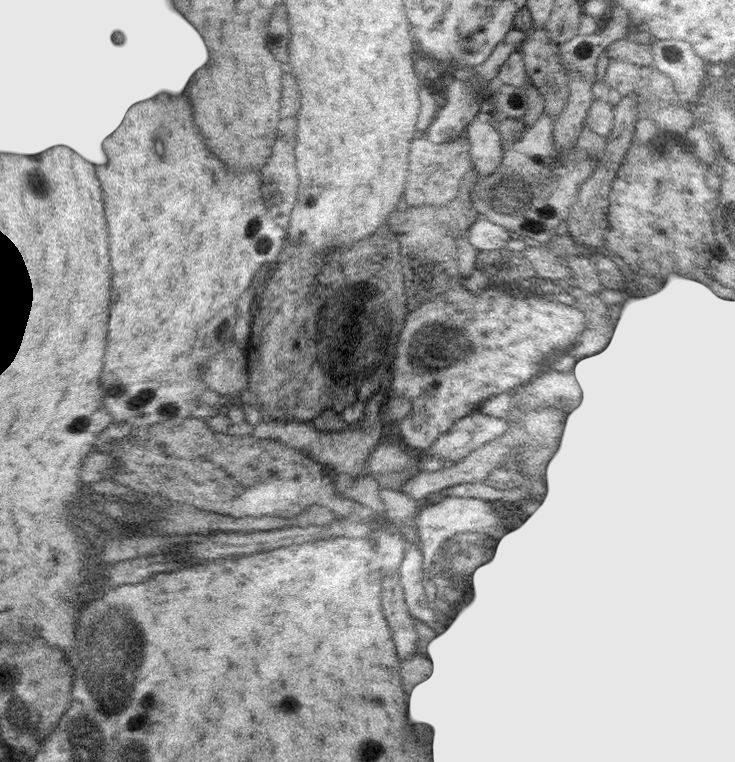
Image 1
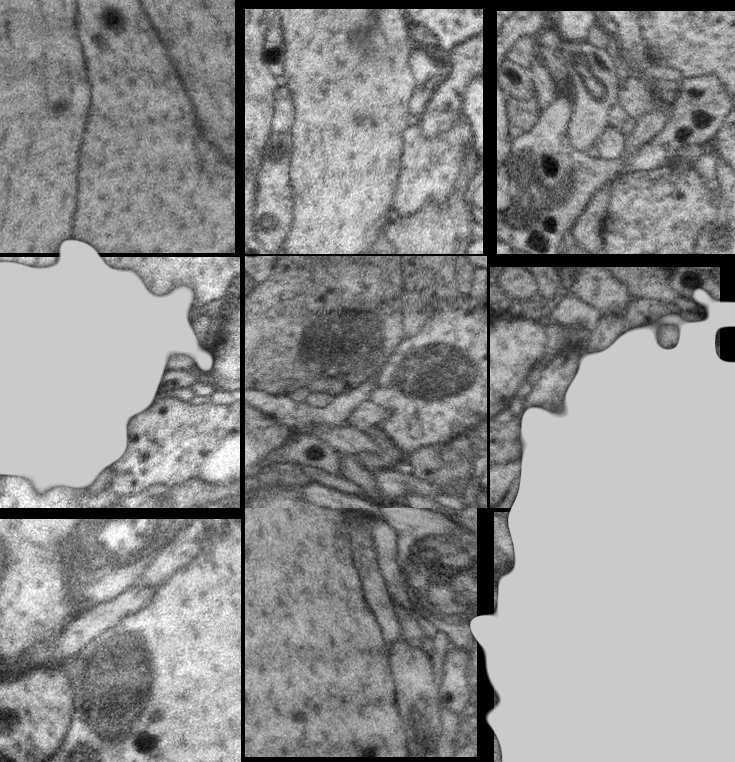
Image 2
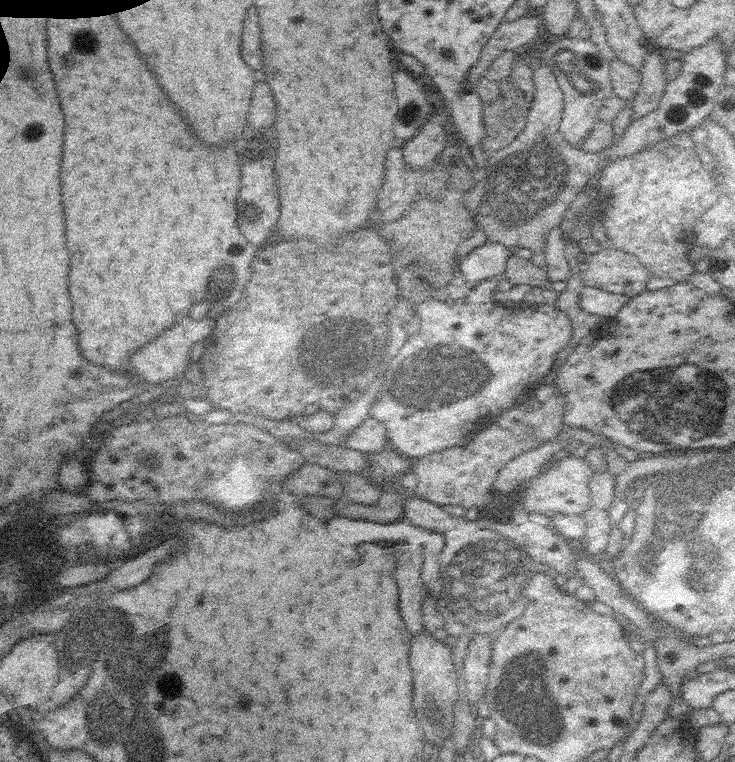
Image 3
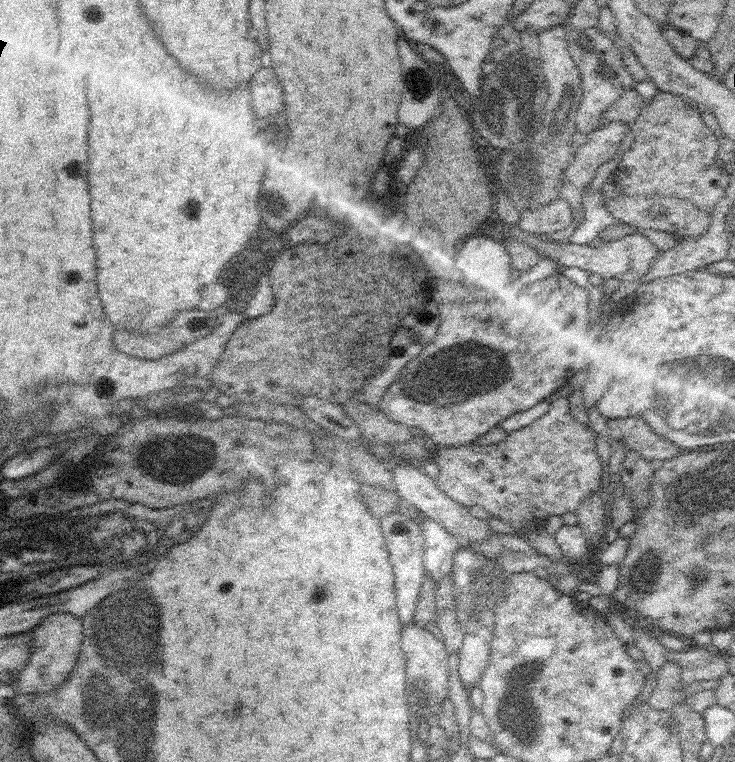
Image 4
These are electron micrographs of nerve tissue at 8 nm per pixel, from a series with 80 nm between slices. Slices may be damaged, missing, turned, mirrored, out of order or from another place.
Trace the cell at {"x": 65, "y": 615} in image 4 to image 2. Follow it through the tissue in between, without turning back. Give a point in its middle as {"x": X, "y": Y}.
{"x": 26, "y": 721}

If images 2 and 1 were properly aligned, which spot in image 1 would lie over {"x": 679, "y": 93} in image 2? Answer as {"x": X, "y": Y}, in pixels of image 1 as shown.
{"x": 658, "y": 56}

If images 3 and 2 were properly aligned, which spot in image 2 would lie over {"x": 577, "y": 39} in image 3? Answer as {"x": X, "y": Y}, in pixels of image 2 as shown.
{"x": 592, "y": 44}

